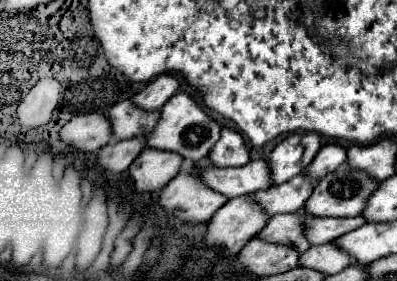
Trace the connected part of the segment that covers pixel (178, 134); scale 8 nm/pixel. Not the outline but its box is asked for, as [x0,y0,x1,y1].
[147,92,219,162]

